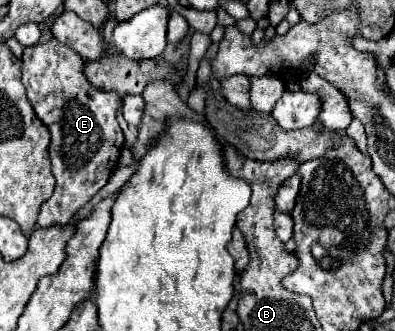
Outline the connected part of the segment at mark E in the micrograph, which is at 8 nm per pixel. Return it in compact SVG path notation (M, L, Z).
M54 38L26 48L22 60L22 82L26 86L28 100L52 136L50 162L56 188L40 206L38 226L66 224L106 184L118 164L124 136L116 114L122 100L116 92L104 92L88 84L82 74L84 60Z

